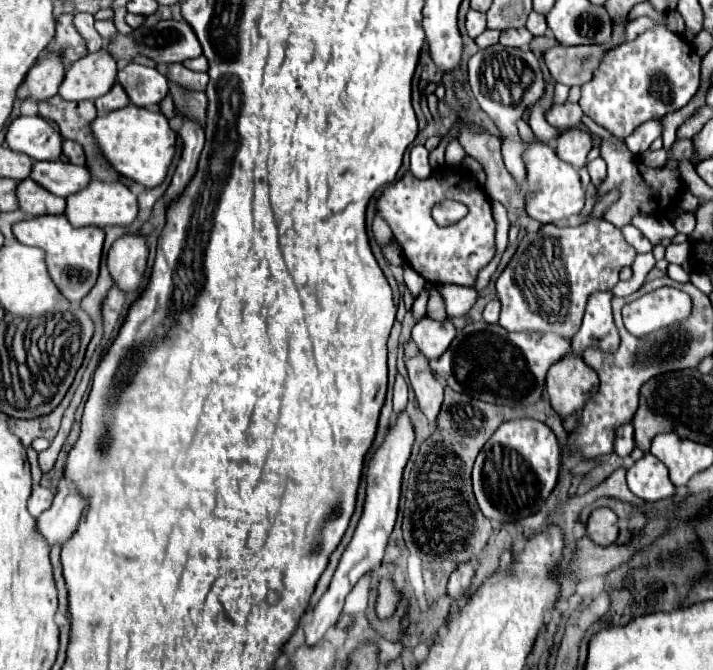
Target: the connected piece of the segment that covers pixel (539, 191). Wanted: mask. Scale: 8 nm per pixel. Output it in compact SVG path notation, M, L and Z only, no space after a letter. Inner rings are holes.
M536 141L528 145L524 153L526 169L528 169L528 187L526 187L526 211L532 219L540 223L556 223L568 219L574 213L580 213L584 207L584 191L580 185L578 171L566 161L558 159L554 149Z

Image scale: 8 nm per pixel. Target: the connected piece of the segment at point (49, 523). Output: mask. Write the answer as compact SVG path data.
M62 477L52 507L36 519L36 531L48 541L50 547L54 547L56 543L64 545L76 531L82 507L84 503L76 487Z

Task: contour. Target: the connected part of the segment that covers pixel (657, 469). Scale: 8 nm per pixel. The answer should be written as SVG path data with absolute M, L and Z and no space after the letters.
M646 453L636 461L626 475L628 487L644 501L660 501L674 495L674 485L668 477L668 469L652 453Z

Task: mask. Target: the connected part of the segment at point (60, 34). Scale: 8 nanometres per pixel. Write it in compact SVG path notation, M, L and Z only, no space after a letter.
M72 13L60 15L56 19L56 35L54 35L54 39L52 39L52 43L48 45L46 51L60 55L64 67L68 67L76 59L88 55L86 41L74 27L74 15Z

